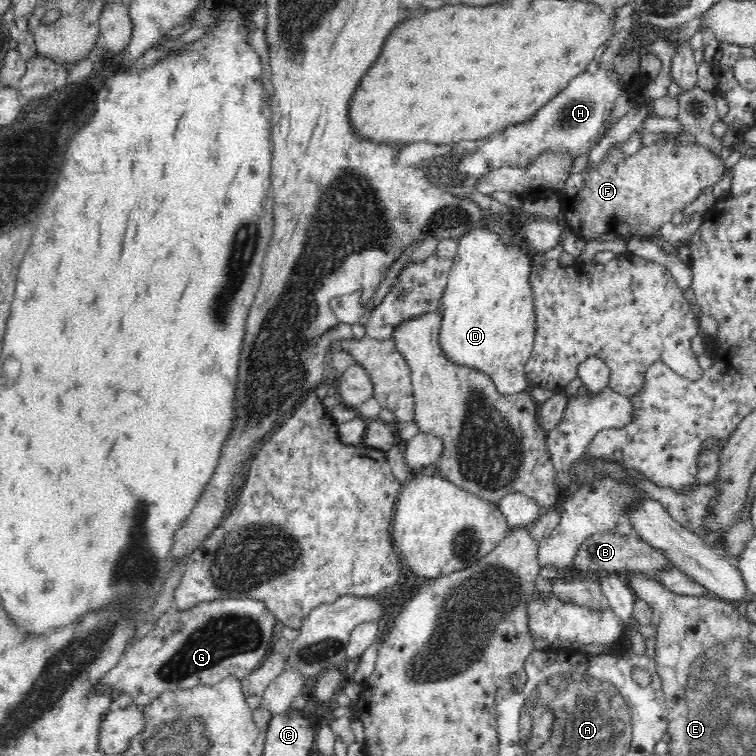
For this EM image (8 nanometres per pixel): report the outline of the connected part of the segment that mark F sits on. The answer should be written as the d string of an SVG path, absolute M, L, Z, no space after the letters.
M656 142L655 145L644 147L627 158L623 158L621 151L617 152L615 146L595 169L588 172L584 170L566 178L559 196L565 225L570 228L572 234L587 239L608 233L632 237L635 240L644 239L656 234L659 226L670 223L674 212L683 211L684 207L692 204L708 186L714 186L724 180L724 172L726 160L708 146L702 146L700 142L692 142L692 145Z

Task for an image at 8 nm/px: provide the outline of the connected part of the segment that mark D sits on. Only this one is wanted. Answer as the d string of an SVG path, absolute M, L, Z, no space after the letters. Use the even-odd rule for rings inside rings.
M473 230L457 239L453 265L440 298L437 339L442 358L450 366L460 366L469 373L484 374L502 395L518 395L528 384L525 367L533 350L536 326L532 291L528 285L533 257L520 248L519 241L498 239L492 233Z

